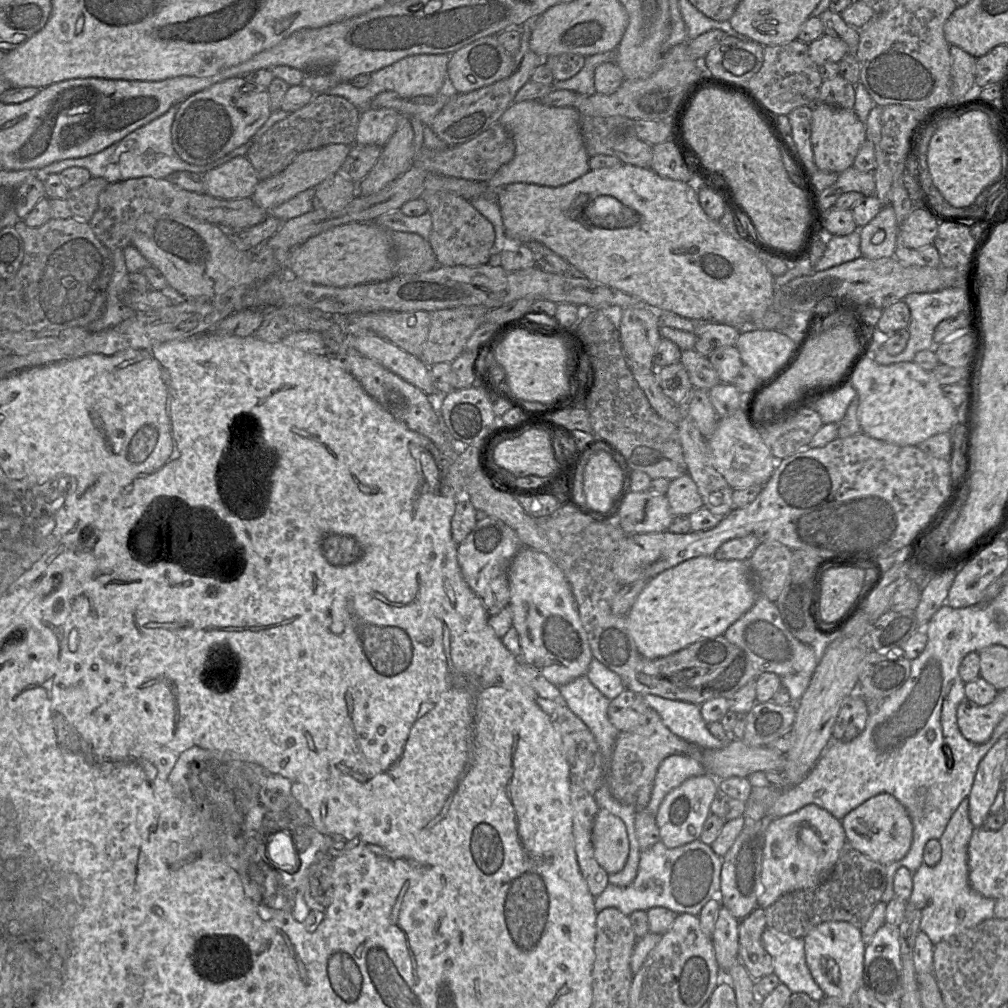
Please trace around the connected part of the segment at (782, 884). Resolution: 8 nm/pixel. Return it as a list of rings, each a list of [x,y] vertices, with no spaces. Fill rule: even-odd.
[[[815,804],[772,820],[765,832],[758,906],[766,909],[787,893],[817,887],[832,871],[846,842],[841,821]]]

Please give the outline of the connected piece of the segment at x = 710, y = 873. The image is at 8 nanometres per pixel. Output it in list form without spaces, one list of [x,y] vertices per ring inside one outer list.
[[[699,839],[672,849],[659,841],[640,852],[633,882],[626,887],[608,883],[604,891],[594,898],[594,909],[598,913],[605,908],[614,907],[629,916],[637,910],[665,907],[676,914],[699,916],[704,905],[719,895],[721,868],[722,858],[714,853],[710,845]]]

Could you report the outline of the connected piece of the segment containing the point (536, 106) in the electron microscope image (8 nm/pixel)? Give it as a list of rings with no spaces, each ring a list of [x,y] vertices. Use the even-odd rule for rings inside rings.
[[[537,100],[514,102],[499,122],[515,142],[515,155],[487,182],[493,192],[512,183],[558,187],[589,171],[589,155],[580,131],[581,113],[573,107],[550,107]]]

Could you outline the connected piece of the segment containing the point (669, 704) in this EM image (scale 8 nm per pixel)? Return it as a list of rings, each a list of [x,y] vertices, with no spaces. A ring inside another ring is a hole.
[[[653,694],[644,695],[643,698],[659,714],[663,724],[678,737],[703,748],[718,749],[725,745],[709,732],[700,705]]]

